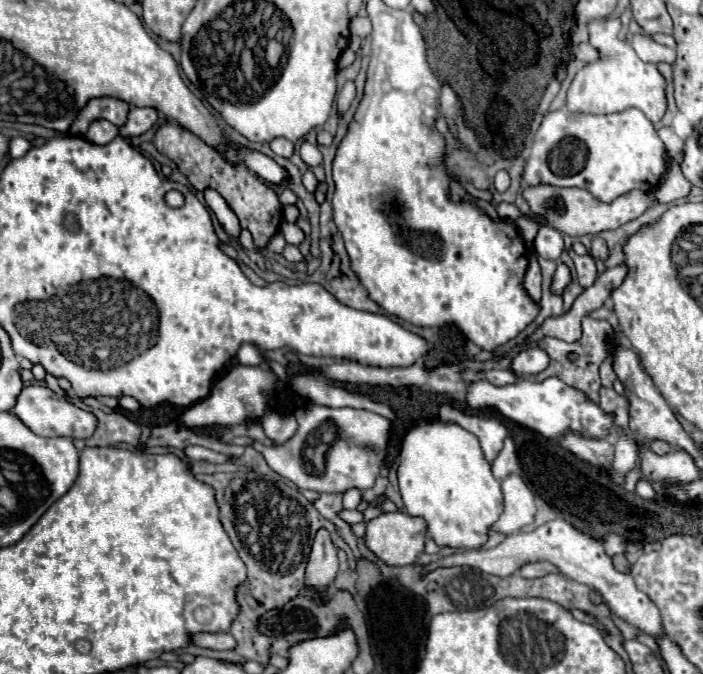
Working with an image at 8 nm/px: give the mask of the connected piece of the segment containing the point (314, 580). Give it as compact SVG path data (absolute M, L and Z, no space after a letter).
M322 527L316 531L312 549L308 555L308 565L306 565L306 585L316 587L318 591L328 589L334 583L338 569L338 557L336 557L336 547L330 539L330 533Z

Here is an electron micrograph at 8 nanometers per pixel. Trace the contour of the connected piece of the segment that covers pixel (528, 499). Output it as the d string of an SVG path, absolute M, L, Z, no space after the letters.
M508 475L502 481L504 487L504 513L500 519L490 527L494 533L518 533L520 529L528 527L534 521L536 505L534 493L526 487L522 477Z

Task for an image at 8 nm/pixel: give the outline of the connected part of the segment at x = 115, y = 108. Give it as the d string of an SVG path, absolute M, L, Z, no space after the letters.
M98 97L98 99L90 99L88 105L80 111L80 115L76 117L76 121L70 127L72 135L86 135L86 129L92 121L96 119L108 119L114 125L122 127L126 123L130 105L122 99L112 99L112 97Z

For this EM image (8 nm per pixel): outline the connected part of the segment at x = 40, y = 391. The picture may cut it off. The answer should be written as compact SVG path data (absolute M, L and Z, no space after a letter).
M34 383L30 387L24 387L22 393L18 395L18 403L12 409L12 413L16 417L22 419L22 423L26 427L30 427L36 435L42 437L72 437L72 439L86 439L90 437L96 427L98 427L98 419L94 413L84 411L80 407L76 407L74 403L70 403L66 397L58 397L52 389L48 389L42 383Z

